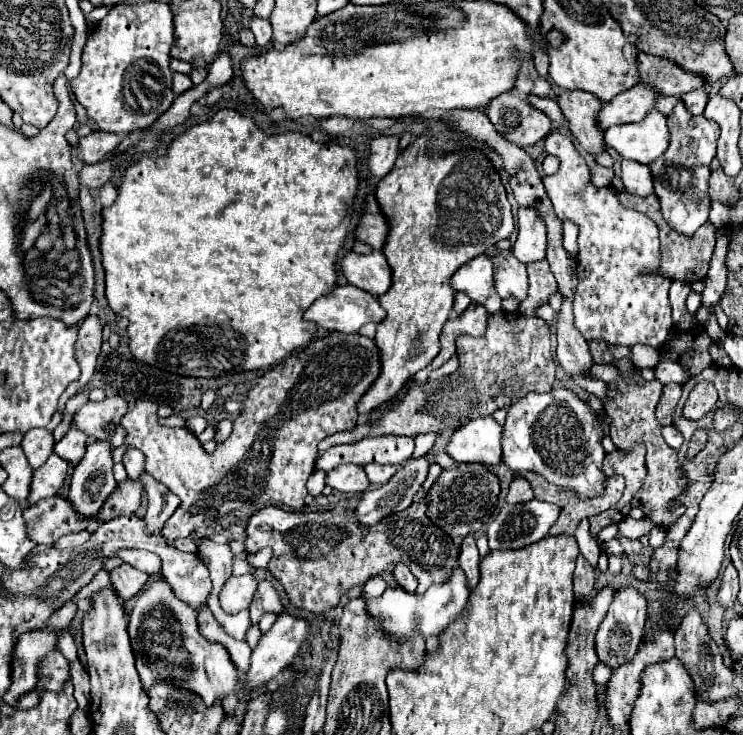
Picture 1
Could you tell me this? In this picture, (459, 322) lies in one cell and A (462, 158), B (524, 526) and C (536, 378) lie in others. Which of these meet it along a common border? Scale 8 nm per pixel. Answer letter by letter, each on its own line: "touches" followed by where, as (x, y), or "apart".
A: touches (438, 351)
B: apart
C: touches (471, 335)

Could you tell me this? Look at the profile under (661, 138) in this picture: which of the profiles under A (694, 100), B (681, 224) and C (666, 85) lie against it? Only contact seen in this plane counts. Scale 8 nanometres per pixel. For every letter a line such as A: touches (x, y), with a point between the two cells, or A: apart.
A: apart
B: touches (667, 143)
C: apart

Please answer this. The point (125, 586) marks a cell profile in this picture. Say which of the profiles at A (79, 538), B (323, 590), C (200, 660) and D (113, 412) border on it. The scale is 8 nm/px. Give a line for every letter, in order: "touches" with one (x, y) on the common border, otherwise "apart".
A: apart
B: apart
C: touches (142, 587)
D: apart

